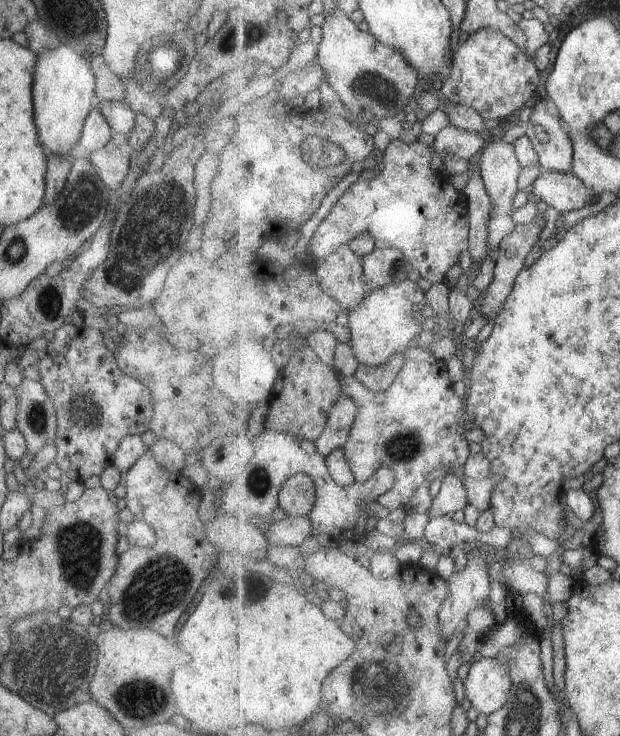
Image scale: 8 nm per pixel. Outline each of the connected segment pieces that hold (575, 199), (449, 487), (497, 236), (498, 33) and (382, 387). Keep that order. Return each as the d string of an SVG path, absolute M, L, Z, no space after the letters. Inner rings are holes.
M544 169L530 188L531 197L546 202L546 204L556 208L559 212L569 213L572 210L584 208L587 204L597 201L590 188L583 184L583 181L574 173L561 173L560 171Z
M449 474L444 477L444 485L441 494L433 502L433 507L429 510L429 516L434 519L439 515L454 515L455 512L464 511L464 508L471 504L469 501L469 491L465 481L456 474Z
M500 132L495 134L485 153L481 154L478 161L483 169L488 194L494 200L494 208L492 208L490 222L488 222L488 228L490 228L488 244L490 244L490 254L497 254L504 238L513 234L519 226L514 220L514 212L518 209L514 207L516 206L514 200L516 200L516 194L520 192L520 174L522 174L524 168L520 163L518 154L516 154L515 142L506 142Z
M490 26L470 35L469 39L456 49L452 67L444 80L441 92L454 104L462 104L478 110L484 119L496 126L502 121L504 123L508 116L523 108L524 104L532 103L536 99L536 94L542 84L540 72L534 60L511 37L504 34L502 30Z
M404 350L396 352L392 356L392 360L388 360L386 364L376 368L373 365L362 365L357 373L358 378L361 378L362 382L374 392L388 391L406 365L407 359L404 357L404 353Z

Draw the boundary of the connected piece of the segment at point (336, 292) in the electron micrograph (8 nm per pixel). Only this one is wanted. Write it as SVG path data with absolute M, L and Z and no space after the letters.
M344 244L335 254L315 264L322 289L344 309L358 306L369 294L365 281L365 262L351 244Z

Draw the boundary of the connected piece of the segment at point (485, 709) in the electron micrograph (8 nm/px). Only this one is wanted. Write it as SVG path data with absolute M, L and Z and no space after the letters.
M496 658L476 660L465 684L467 698L487 717L506 707L514 686L510 668Z

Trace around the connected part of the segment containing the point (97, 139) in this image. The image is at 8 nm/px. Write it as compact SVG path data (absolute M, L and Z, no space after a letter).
M95 106L86 117L82 129L82 135L78 141L78 149L81 153L90 154L107 146L114 134L102 112Z

